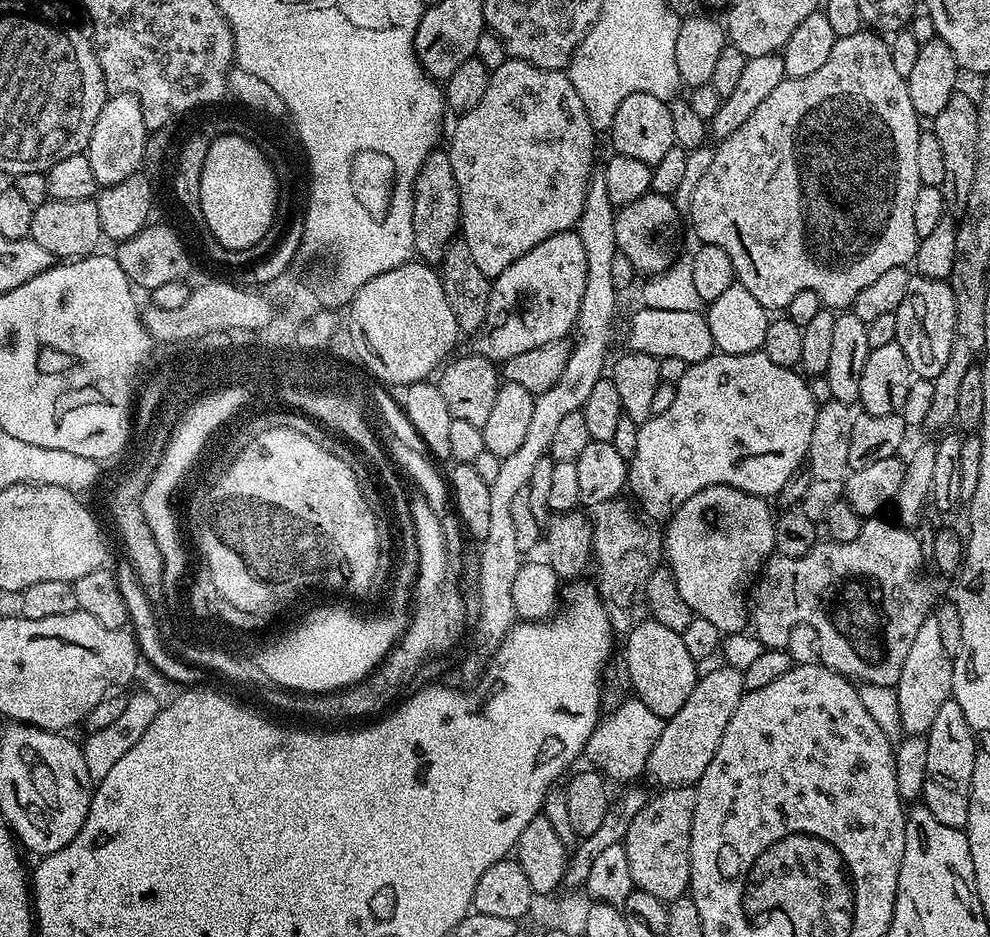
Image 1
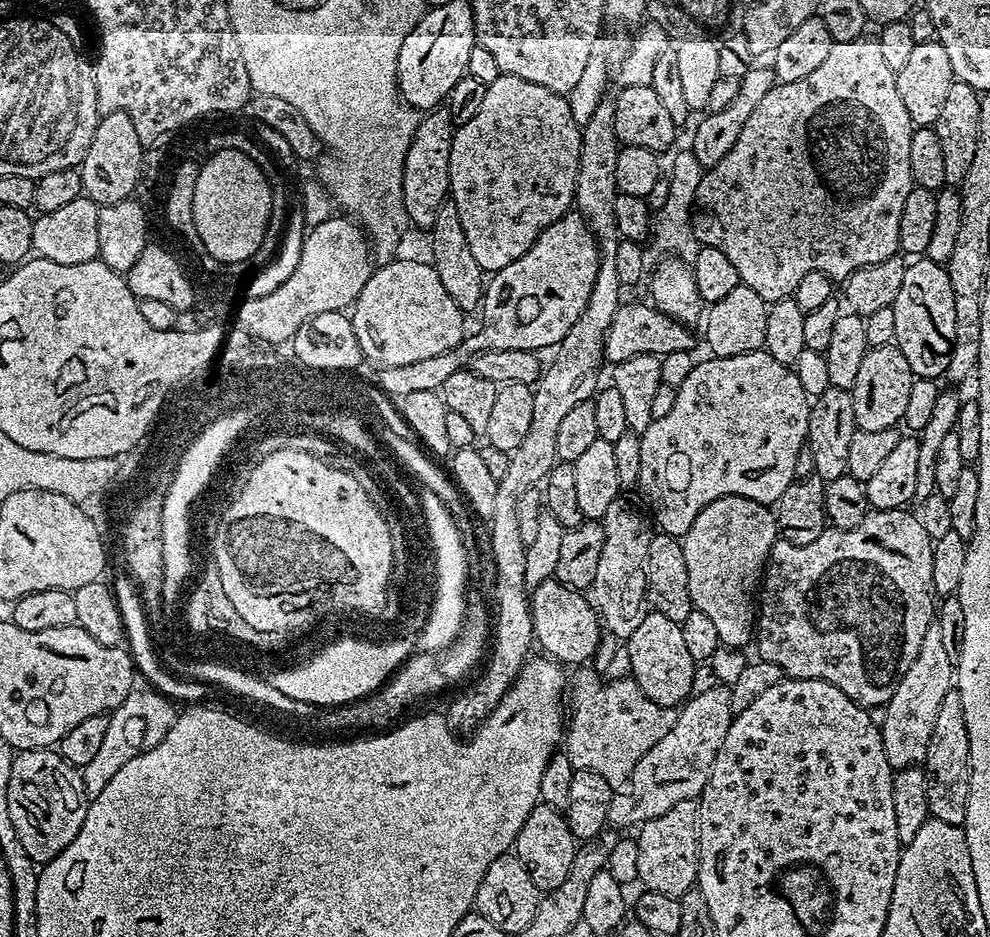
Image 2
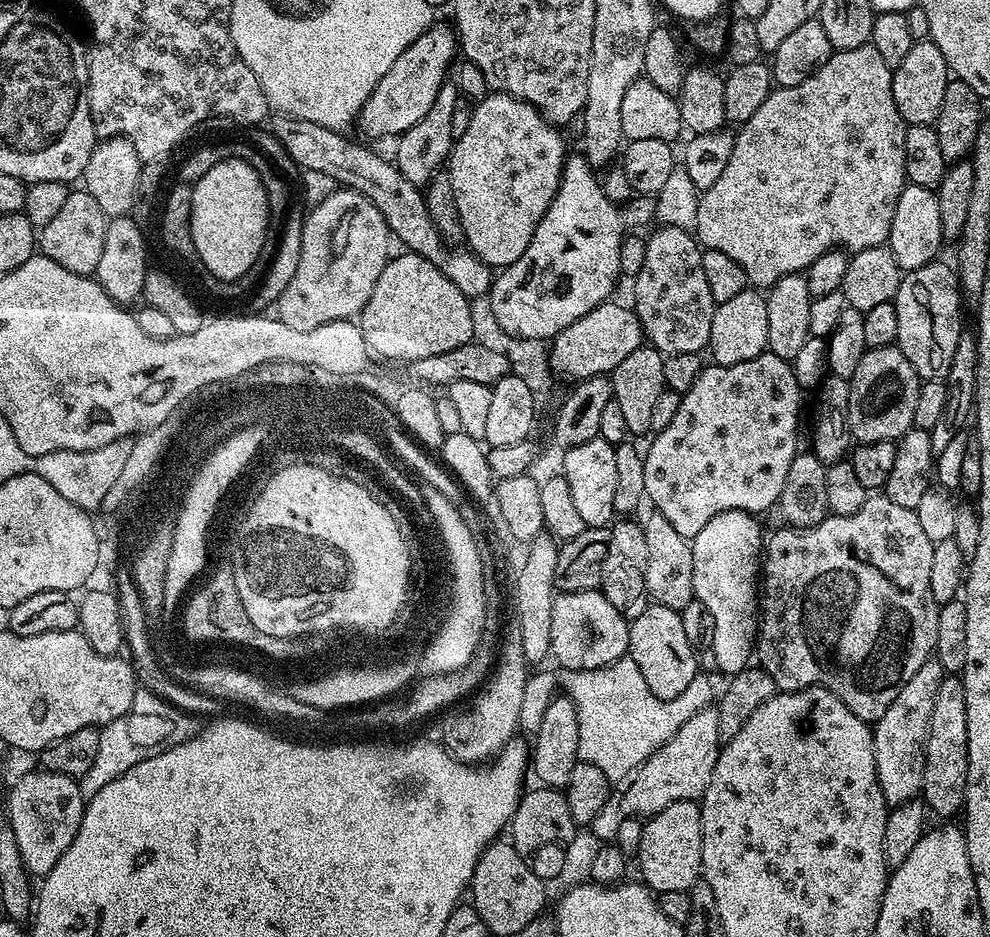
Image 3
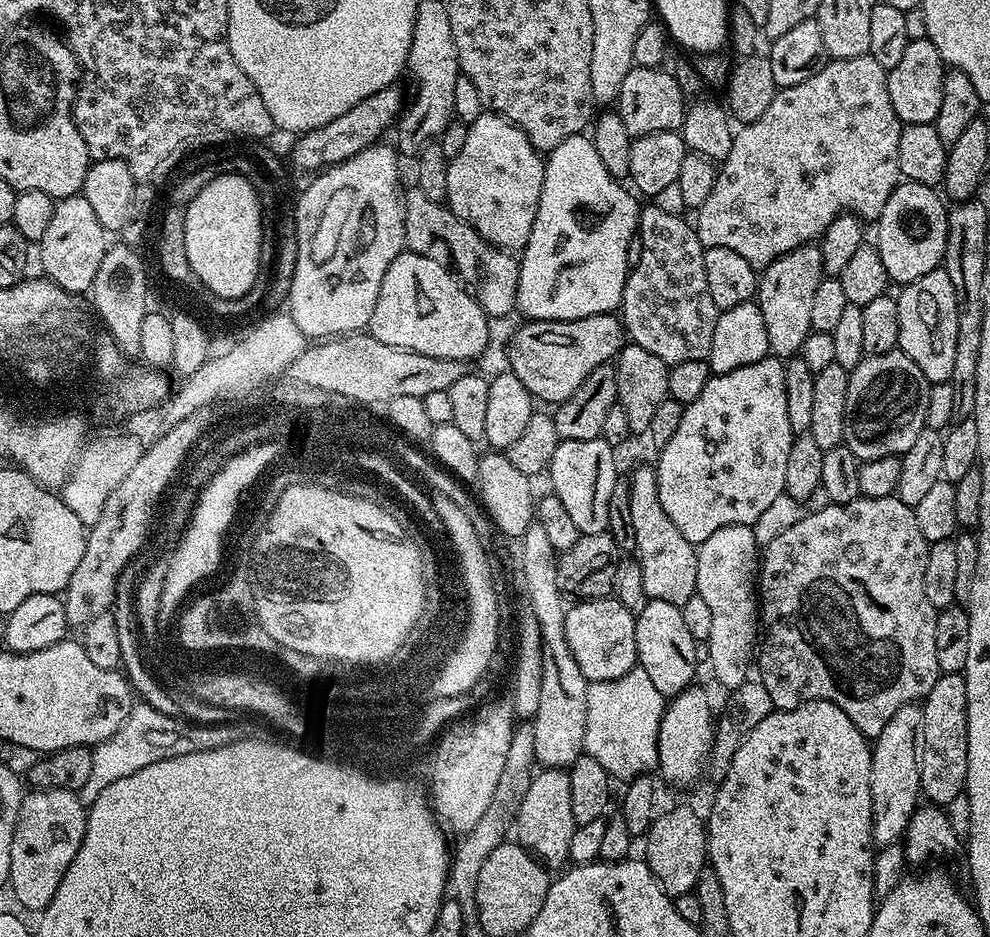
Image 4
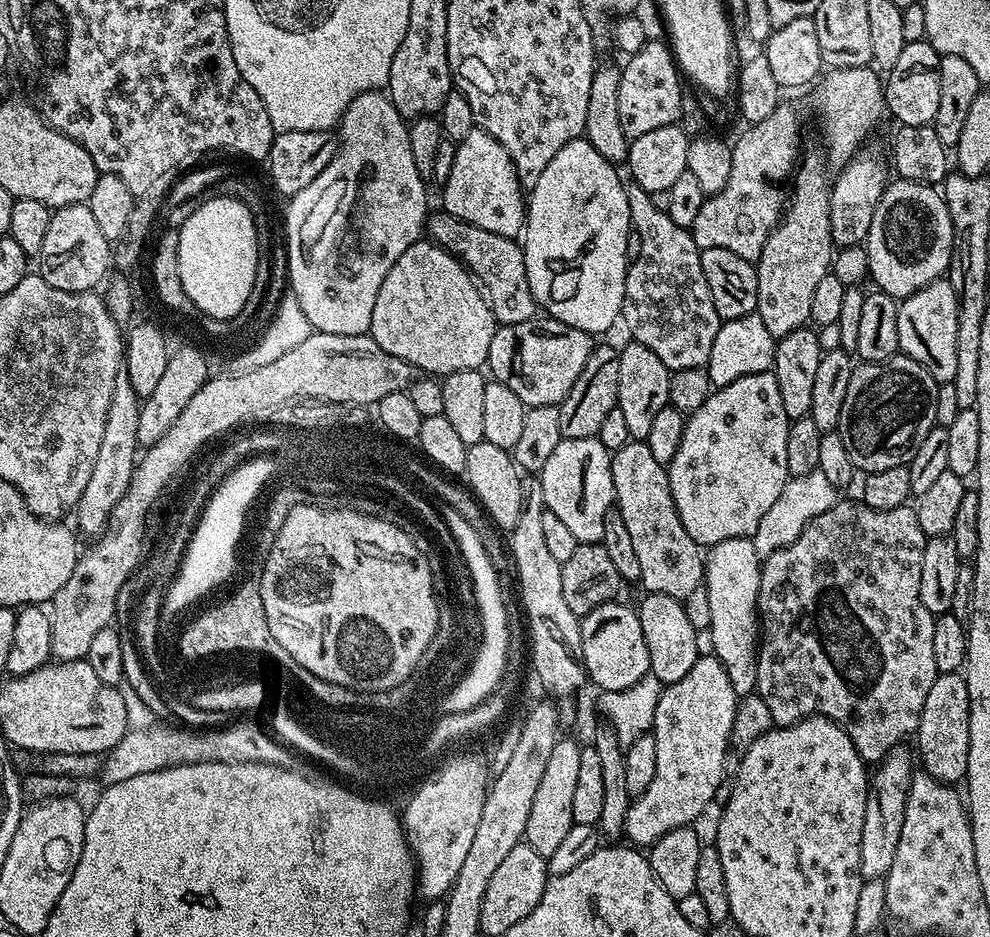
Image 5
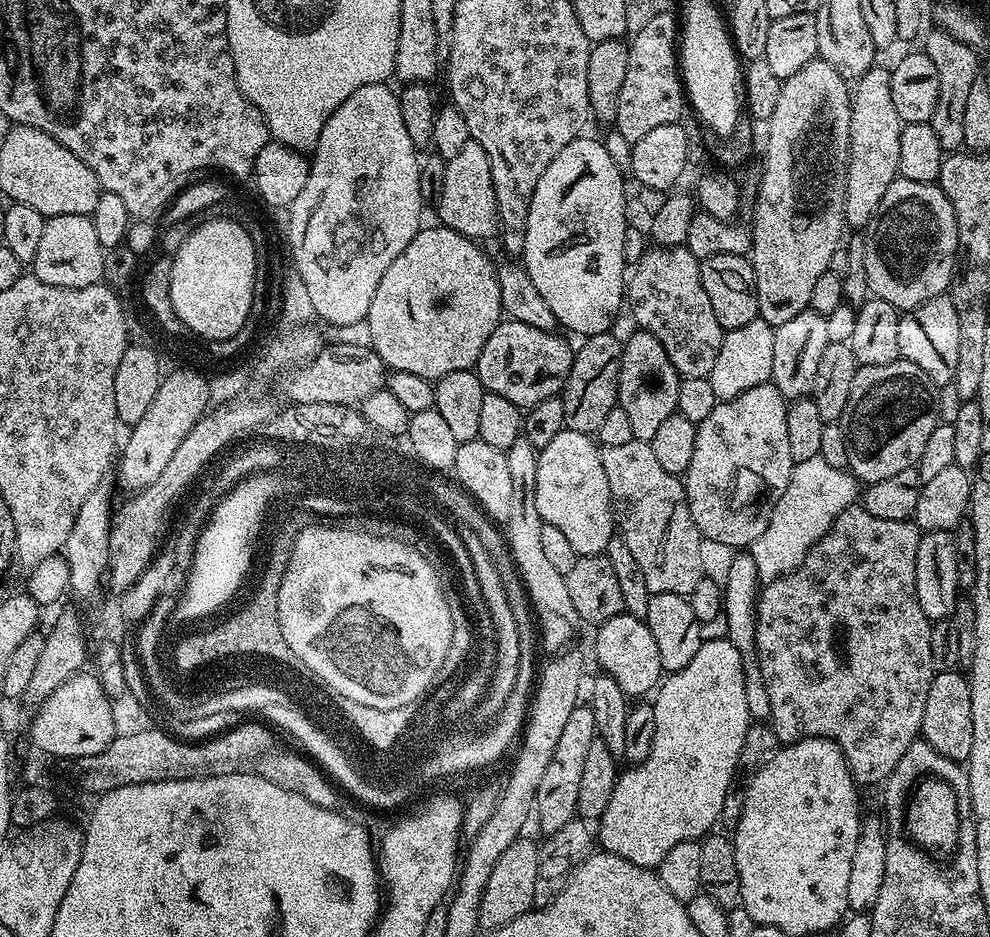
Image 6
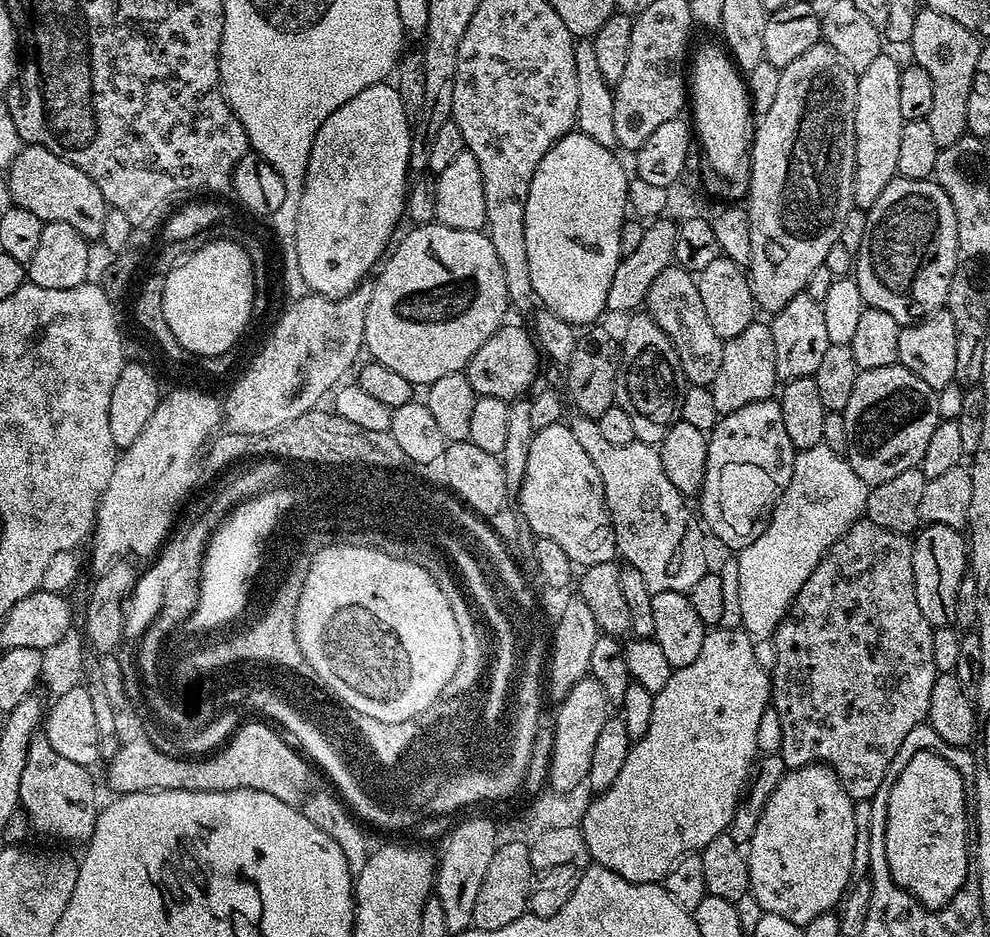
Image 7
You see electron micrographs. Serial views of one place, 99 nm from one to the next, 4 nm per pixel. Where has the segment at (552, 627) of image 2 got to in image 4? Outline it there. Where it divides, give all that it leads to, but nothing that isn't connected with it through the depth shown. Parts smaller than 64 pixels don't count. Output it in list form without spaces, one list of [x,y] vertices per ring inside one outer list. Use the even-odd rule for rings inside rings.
[[[615,598],[582,600],[572,605],[564,614],[566,642],[578,670],[590,682],[618,679],[637,667],[636,618],[634,613]]]

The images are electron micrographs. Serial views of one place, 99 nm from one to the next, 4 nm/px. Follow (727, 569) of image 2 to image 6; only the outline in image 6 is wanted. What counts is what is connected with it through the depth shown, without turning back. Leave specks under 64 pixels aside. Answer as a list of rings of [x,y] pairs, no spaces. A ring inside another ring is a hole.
[[[736,554],[728,564],[728,573],[722,576],[722,587],[724,589],[724,611],[722,613],[722,624],[728,627],[726,639],[739,650],[744,657],[744,677],[746,678],[746,706],[750,706],[750,714],[753,721],[764,722],[770,717],[770,694],[766,694],[766,686],[762,678],[759,659],[756,657],[756,605],[758,603],[758,586],[761,583],[760,575],[756,572],[754,558],[750,554]]]

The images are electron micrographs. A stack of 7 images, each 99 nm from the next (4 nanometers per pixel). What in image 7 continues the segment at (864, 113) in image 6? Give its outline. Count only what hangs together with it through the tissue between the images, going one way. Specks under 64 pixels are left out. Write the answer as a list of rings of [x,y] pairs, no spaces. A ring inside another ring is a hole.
[[[881,54],[857,75],[858,98],[854,102],[854,186],[852,202],[865,210],[878,202],[878,194],[890,186],[898,173],[898,146],[902,142],[902,109],[898,103],[898,82],[900,81],[901,61],[888,54]]]

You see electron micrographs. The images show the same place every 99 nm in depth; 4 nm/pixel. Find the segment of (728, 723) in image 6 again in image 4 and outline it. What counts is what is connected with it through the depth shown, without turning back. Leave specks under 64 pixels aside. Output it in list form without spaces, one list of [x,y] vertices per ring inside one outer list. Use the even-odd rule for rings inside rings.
[[[699,686],[687,688],[667,701],[657,740],[658,771],[672,784],[692,784],[705,771],[712,754],[714,708]]]

